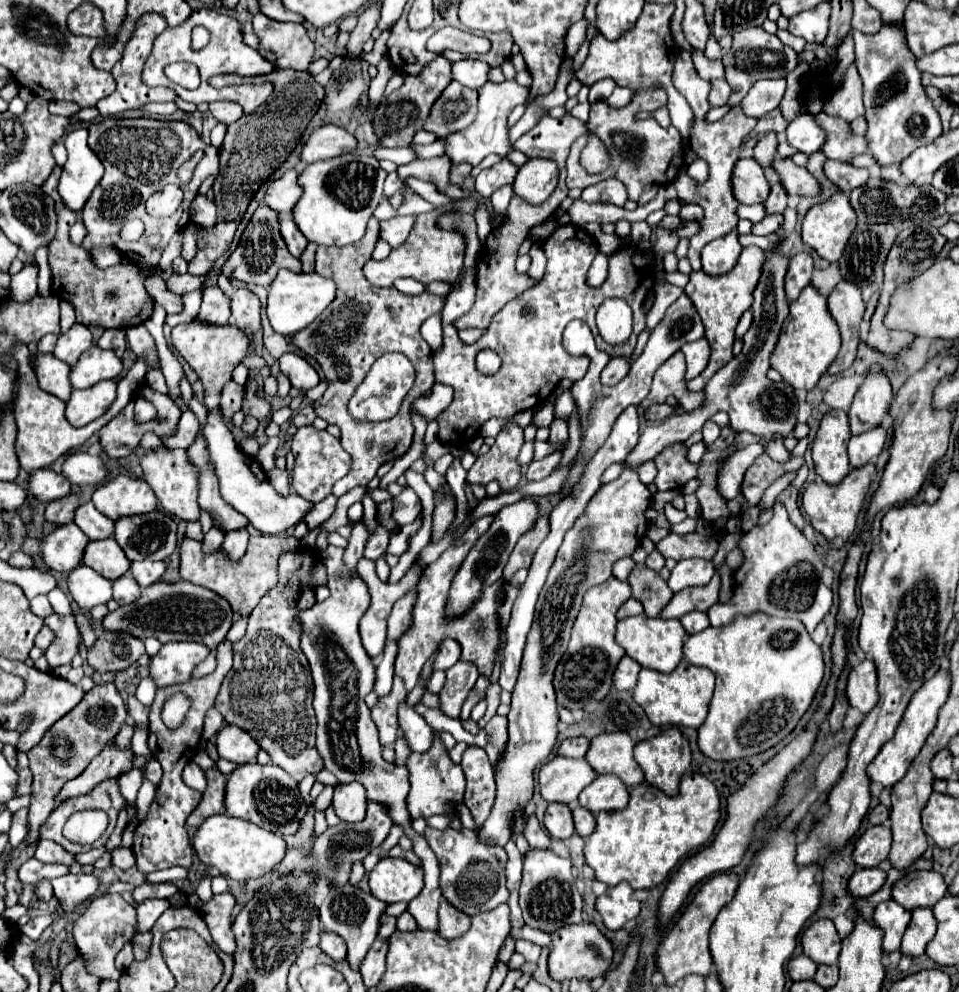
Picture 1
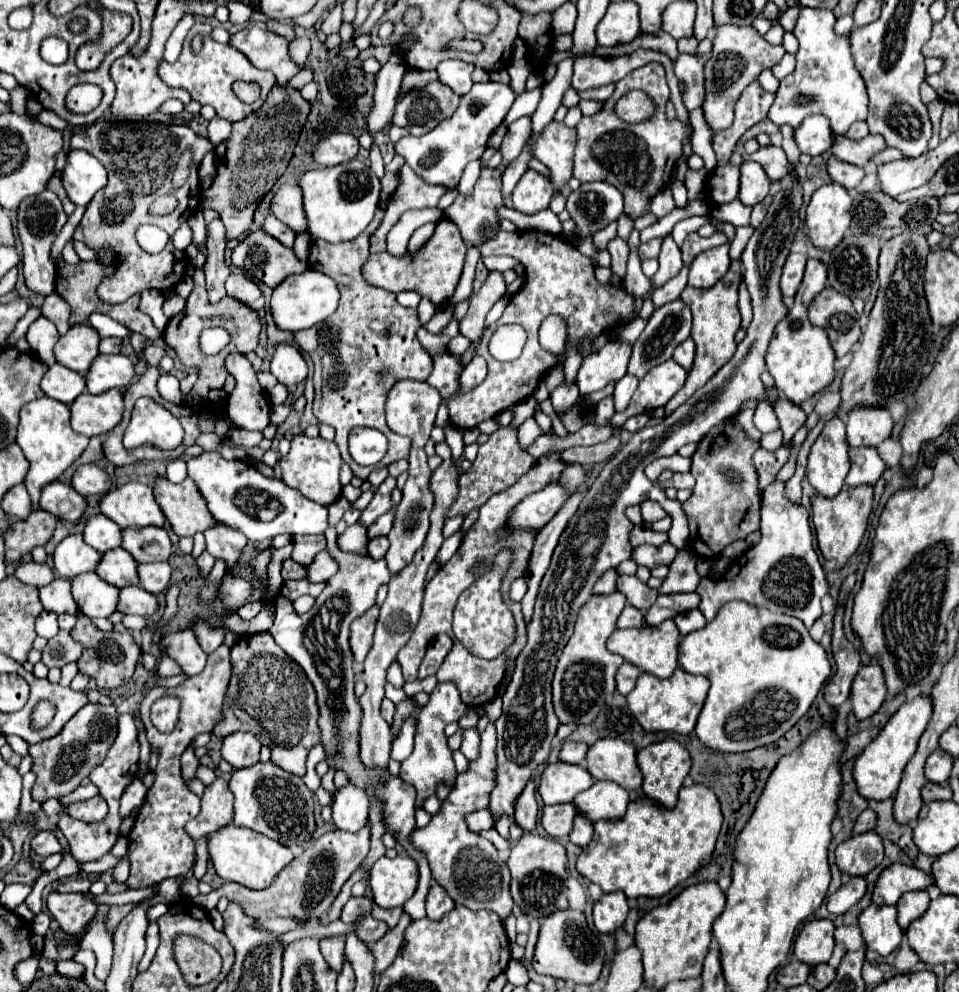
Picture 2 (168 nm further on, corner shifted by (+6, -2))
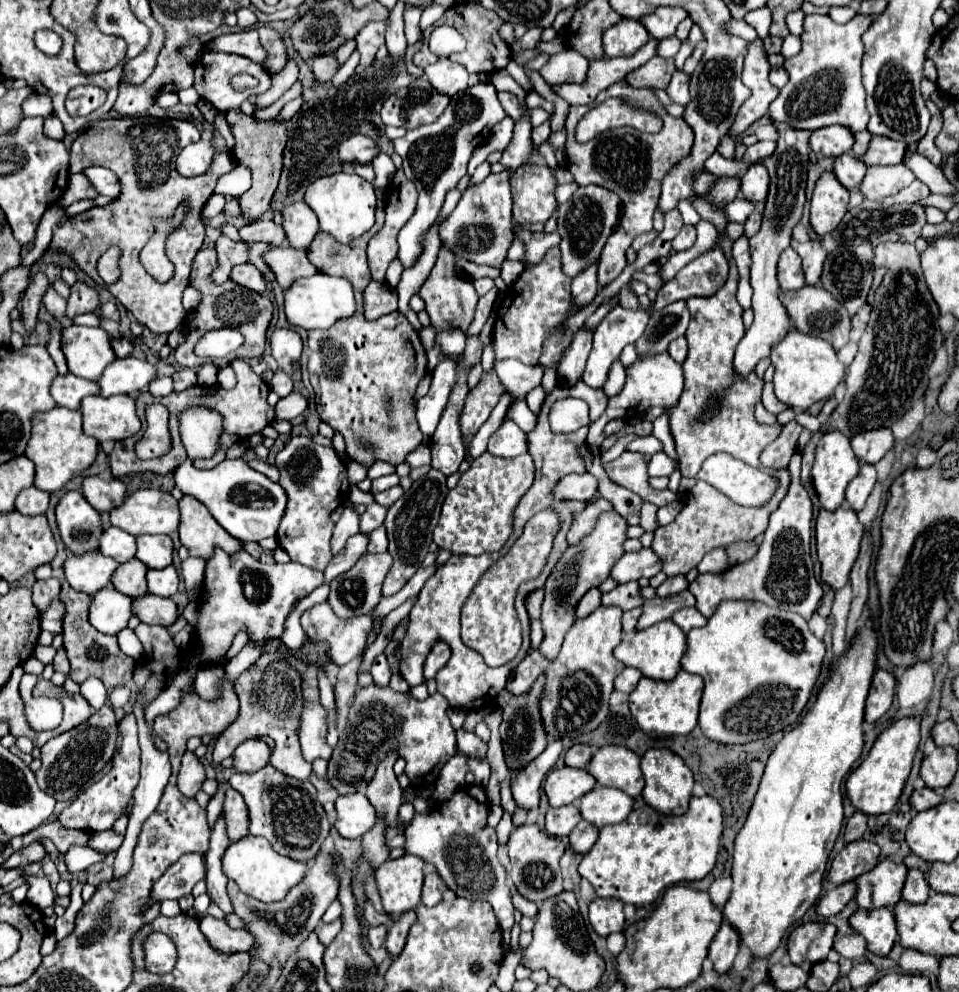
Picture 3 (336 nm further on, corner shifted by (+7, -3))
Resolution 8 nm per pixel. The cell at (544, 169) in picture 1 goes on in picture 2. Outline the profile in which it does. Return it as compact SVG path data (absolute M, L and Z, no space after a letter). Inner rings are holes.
M527 169L513 189L513 209L533 215L549 207L553 185L541 173Z

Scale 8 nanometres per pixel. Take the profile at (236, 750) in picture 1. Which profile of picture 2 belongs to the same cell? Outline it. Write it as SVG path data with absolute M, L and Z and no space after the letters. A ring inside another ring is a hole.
M233 733L223 739L221 757L229 761L235 769L239 769L259 763L259 751L261 751L261 741L257 741L253 733Z

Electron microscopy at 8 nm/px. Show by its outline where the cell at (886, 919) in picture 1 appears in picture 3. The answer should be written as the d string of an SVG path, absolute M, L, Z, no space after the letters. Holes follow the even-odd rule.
M860 908L858 912L852 914L850 926L866 938L868 950L876 956L888 956L898 938L896 916L892 908L876 908L876 910Z

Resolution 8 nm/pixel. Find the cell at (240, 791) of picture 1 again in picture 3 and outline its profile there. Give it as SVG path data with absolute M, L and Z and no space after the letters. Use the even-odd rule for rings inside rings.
M268 764L252 774L234 772L230 776L230 786L244 796L250 816L250 834L264 836L276 852L294 860L312 860L320 852L330 832L330 822L316 798L316 788L308 780L290 778Z

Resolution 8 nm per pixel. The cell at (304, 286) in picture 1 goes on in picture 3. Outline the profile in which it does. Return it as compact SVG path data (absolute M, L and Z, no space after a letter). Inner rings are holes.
M316 272L310 278L296 280L288 290L284 290L284 312L286 320L292 326L300 326L304 330L312 328L330 328L338 318L352 316L354 312L354 294L352 284L346 278L328 276L322 272Z

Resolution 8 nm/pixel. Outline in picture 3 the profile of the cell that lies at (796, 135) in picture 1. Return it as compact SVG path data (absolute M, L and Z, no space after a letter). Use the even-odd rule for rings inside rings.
M844 126L818 128L810 136L810 148L824 156L840 156L852 148L852 142L854 136L850 130L844 130Z

